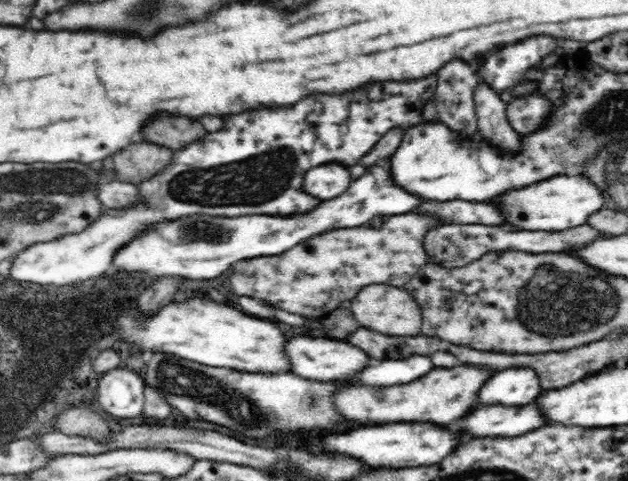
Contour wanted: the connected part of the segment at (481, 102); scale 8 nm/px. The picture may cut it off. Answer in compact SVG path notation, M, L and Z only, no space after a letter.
M480 80L480 84L476 86L474 102L476 102L477 124L478 128L482 130L482 136L490 144L494 144L506 152L518 152L522 136L516 134L510 121L506 120L507 104L500 100L500 94L494 92L492 88L488 88Z

